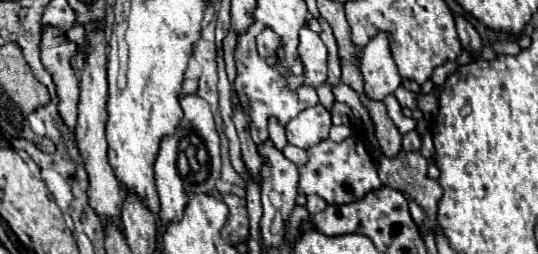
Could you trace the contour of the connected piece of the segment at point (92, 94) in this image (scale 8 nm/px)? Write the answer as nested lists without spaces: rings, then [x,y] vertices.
[[[95,29],[89,35],[91,45],[95,49],[91,51],[91,57],[87,57],[87,63],[83,67],[81,75],[81,99],[79,99],[79,117],[77,117],[77,143],[85,159],[85,169],[89,173],[89,201],[91,207],[97,211],[99,217],[113,217],[117,223],[121,223],[121,193],[119,193],[119,181],[109,165],[107,159],[107,139],[105,139],[105,123],[107,123],[107,73],[105,73],[105,33],[103,29]]]

